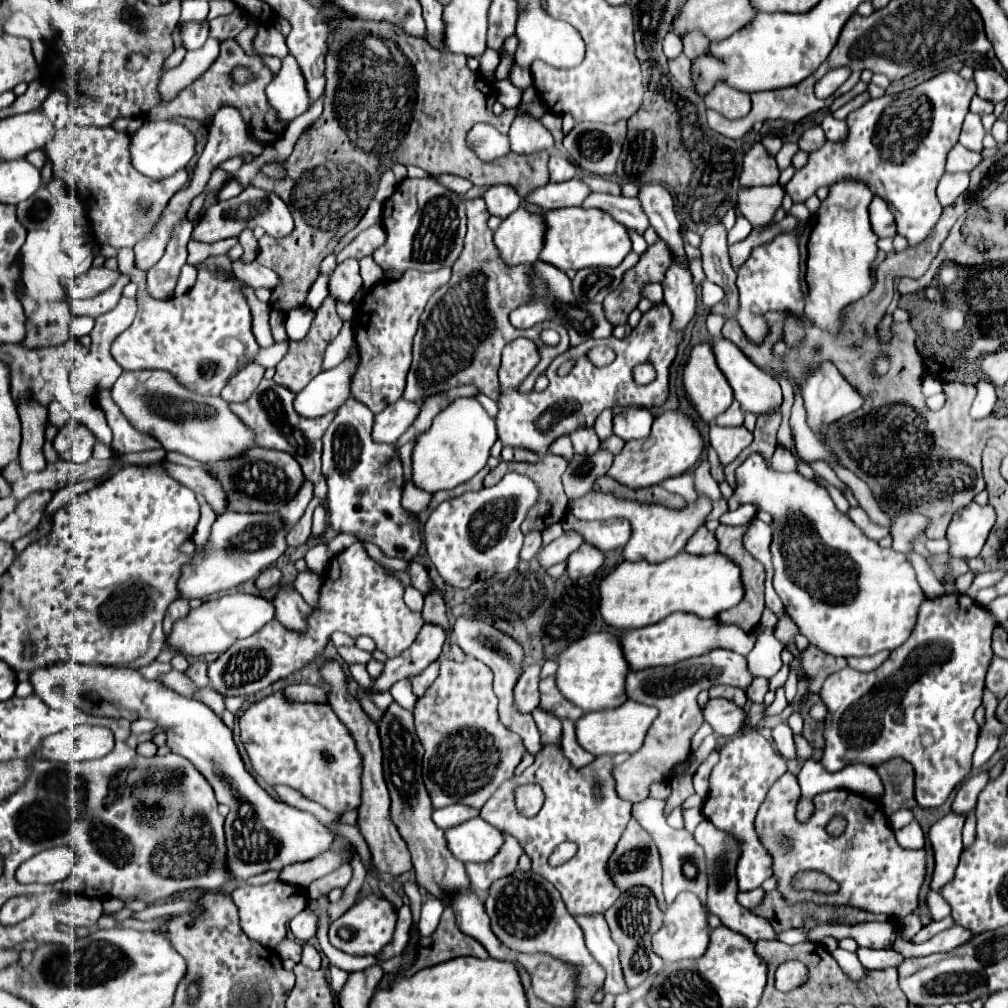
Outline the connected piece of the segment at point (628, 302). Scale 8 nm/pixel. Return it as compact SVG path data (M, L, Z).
M657 239L657 243L649 245L647 251L641 255L639 263L623 275L621 285L605 297L603 309L607 319L613 325L625 325L629 313L637 309L637 303L641 301L643 287L647 283L661 283L665 271L671 265L673 265L673 253L665 245L665 241Z

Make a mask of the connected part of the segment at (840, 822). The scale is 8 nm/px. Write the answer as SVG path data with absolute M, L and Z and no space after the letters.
M837 815L837 817L833 817L833 819L827 823L827 833L829 833L829 835L841 835L841 833L845 831L845 825L847 825L845 817Z

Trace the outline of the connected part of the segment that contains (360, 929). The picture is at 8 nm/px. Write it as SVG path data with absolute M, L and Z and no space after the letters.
M367 895L359 899L349 911L345 911L337 921L329 927L329 941L335 949L347 953L347 955L379 955L385 945L393 941L397 911L395 907L385 899L377 895Z

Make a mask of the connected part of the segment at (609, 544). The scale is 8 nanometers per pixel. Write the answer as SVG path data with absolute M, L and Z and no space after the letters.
M567 513L563 517L563 529L575 531L583 537L585 543L601 549L611 551L623 547L631 537L631 525L627 519L611 519L611 521L581 521Z

